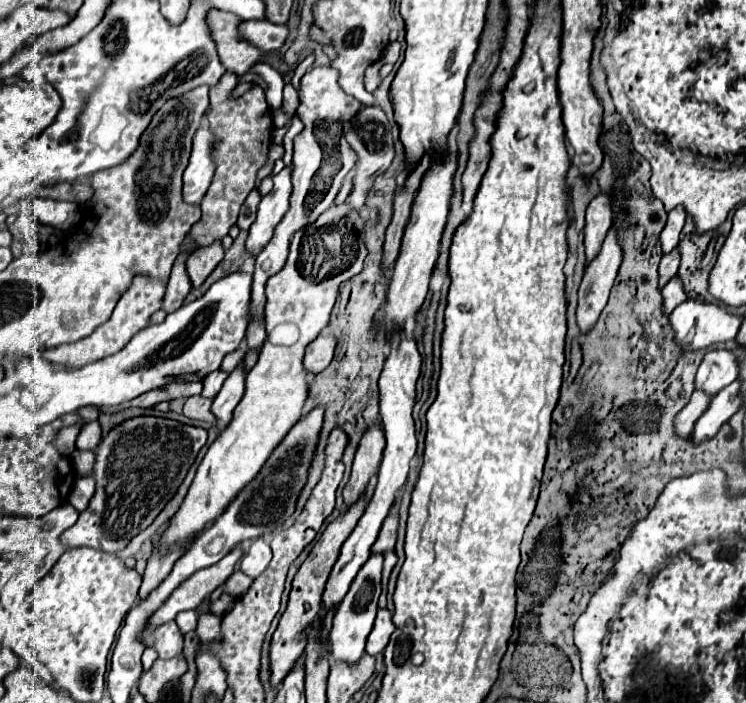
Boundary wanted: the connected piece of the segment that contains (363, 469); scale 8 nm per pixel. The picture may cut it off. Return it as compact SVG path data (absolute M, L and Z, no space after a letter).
M370 425L366 429L364 437L360 439L360 445L356 449L356 457L352 463L350 481L344 487L344 501L348 505L352 505L366 491L368 483L374 479L384 447L386 447L386 441L384 441L382 427Z

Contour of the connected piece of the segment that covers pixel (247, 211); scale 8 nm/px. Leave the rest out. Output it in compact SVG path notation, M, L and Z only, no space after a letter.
M254 189L254 191L248 195L248 199L244 201L242 211L240 211L240 217L238 217L236 222L236 225L240 227L242 231L248 231L248 229L250 229L250 225L254 223L258 203L260 203L260 195L258 195L258 191Z

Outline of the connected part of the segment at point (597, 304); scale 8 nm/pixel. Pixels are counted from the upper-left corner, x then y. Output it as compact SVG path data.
M612 225L608 231L600 253L586 265L586 273L578 291L578 325L586 333L596 323L600 311L604 309L614 279L618 275L622 261L622 249L618 243L618 227Z

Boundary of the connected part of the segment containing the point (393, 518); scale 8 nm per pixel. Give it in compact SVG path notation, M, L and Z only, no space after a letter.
M390 513L384 523L382 523L382 529L380 529L380 535L372 547L374 553L386 553L390 549L394 549L396 545L396 531L398 531L398 515L396 513Z

